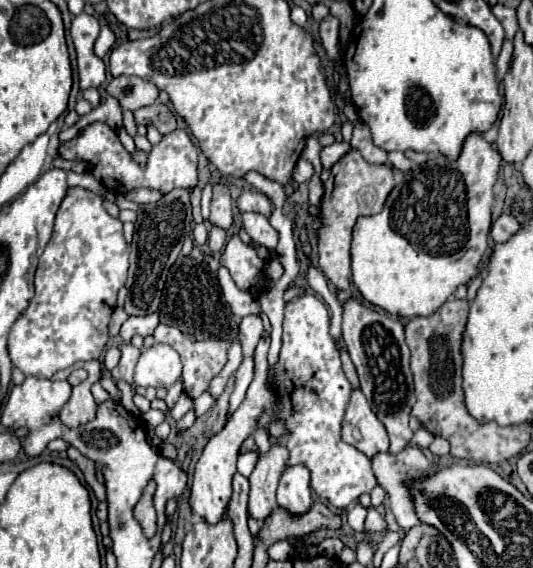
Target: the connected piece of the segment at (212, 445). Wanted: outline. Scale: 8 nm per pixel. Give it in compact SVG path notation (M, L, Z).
M254 372L254 380L248 388L244 402L234 412L230 422L222 428L222 432L218 432L204 448L204 452L196 464L190 504L192 504L192 512L198 514L200 518L204 518L208 524L216 524L224 518L230 496L232 496L232 478L236 474L236 458L238 458L240 444L254 432L258 416L272 406L276 406L276 396L272 396L272 390L268 390L264 386L264 372Z

